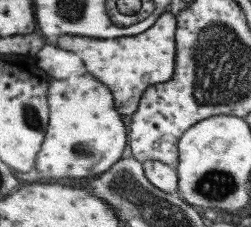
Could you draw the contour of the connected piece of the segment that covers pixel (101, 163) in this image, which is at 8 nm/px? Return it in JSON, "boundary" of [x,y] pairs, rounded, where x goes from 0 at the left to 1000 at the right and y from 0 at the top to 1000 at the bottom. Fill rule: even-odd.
{"boundary":[[[187,194],[155,225],[143,269],[207,344],[191,401],[203,533],[147,687],[147,753],[187,789],[303,780],[323,793],[430,758],[490,700],[506,656],[506,559],[462,489],[450,405],[351,322],[335,264],[307,233]]]}

